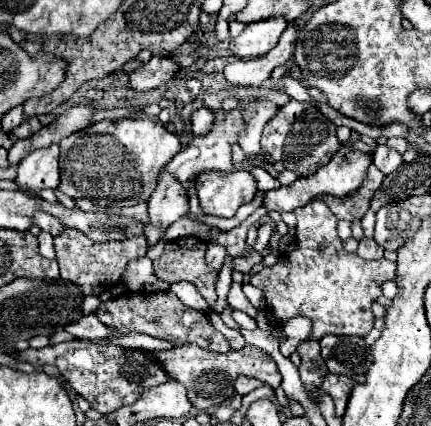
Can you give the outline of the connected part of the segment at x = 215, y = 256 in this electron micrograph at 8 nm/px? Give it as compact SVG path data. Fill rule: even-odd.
M211 244L211 246L207 248L207 264L209 264L215 272L219 272L221 266L223 266L223 258L225 258L225 254L227 254L227 250L225 250L223 246Z

